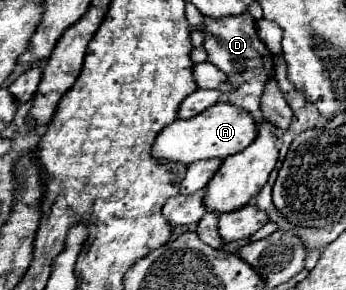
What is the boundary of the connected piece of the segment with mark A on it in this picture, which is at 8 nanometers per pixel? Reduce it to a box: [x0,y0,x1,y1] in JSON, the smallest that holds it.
[153,101,257,167]

